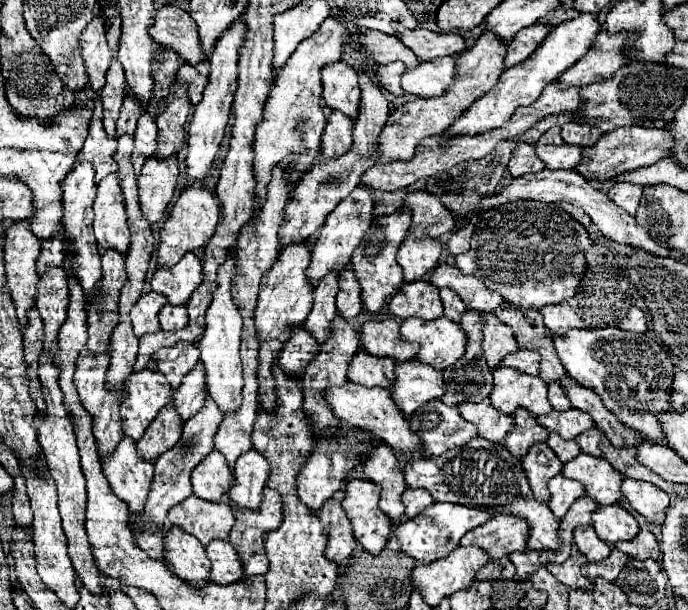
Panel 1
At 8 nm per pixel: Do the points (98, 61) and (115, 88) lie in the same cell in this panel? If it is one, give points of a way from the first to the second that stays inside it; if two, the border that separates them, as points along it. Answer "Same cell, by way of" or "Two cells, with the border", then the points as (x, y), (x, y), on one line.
Two cells, with the border (100, 93), (100, 91), (103, 89), (103, 86), (105, 86), (106, 84), (106, 73), (109, 69), (109, 66), (111, 65), (113, 54)

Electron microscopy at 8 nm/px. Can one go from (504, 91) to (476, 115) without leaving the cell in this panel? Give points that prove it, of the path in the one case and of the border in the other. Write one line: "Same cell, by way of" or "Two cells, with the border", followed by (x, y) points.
Same cell, by way of (497, 110)

